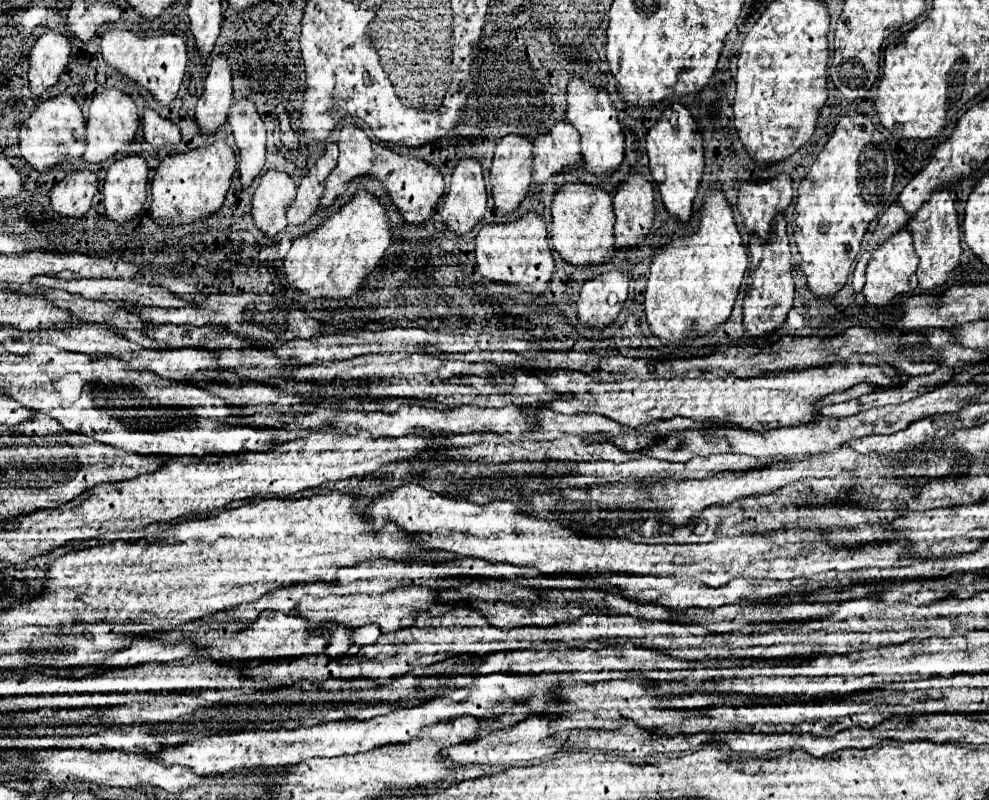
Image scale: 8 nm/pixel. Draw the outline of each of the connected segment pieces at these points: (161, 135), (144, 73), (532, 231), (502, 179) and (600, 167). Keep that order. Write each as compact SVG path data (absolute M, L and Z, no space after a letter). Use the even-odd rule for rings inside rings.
M144 110L142 132L144 132L144 138L152 144L152 148L158 154L168 154L168 152L176 150L176 146L182 140L182 134L180 134L180 128L176 126L176 122L160 116L154 110Z
M110 28L108 32L104 32L100 36L100 50L102 50L102 56L114 68L118 68L122 74L126 74L128 78L136 80L146 90L150 90L162 106L166 106L166 104L170 104L170 100L174 100L174 96L180 88L180 82L184 78L186 62L188 62L184 36L180 36L176 32L142 36L132 30Z
M526 212L512 222L484 224L476 236L476 262L478 270L488 280L518 284L522 292L542 294L554 272L554 258L548 246L546 222L536 212Z
M506 134L494 142L494 160L490 168L490 186L496 208L502 212L512 212L528 194L530 188L530 166L532 166L532 144L528 136Z
M572 76L568 80L566 100L568 100L566 118L580 132L582 158L586 162L586 168L594 174L608 174L608 172L616 170L624 158L624 132L616 118L616 108L612 106L610 92L606 88L598 88L594 84L590 84L584 78Z

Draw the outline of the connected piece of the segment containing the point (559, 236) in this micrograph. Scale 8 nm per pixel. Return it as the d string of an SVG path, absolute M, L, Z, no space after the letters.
M568 182L560 186L552 200L552 242L558 254L576 266L600 264L614 250L614 212L612 198L600 186L584 182Z

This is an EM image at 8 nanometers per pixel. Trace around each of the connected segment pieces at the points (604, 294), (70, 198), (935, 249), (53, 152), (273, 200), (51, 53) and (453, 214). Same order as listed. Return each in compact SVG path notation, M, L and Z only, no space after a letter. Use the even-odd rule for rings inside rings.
M620 270L594 276L582 284L578 298L578 318L586 326L604 328L614 322L628 296L628 276Z
M88 168L70 170L50 190L50 202L52 202L52 208L62 216L84 216L96 192L98 192L96 172Z
M944 188L934 190L930 194L930 200L926 200L926 204L922 204L922 208L912 216L912 220L908 222L908 228L912 230L914 248L916 248L916 254L920 256L920 264L916 270L918 286L922 290L932 290L934 286L942 286L958 268L960 254L962 254L958 212L954 208L954 200L950 192Z
M58 94L48 100L40 100L34 106L30 118L20 126L20 152L36 170L46 170L58 162L74 160L84 154L84 114L70 94Z
M268 170L260 176L258 186L252 196L252 216L256 226L268 234L276 236L286 228L286 206L296 196L296 186L286 172Z
M44 28L44 34L38 36L30 50L30 70L28 80L36 96L40 96L48 86L58 82L58 76L64 72L70 58L70 38L52 28Z
M460 158L454 166L450 192L444 198L440 216L448 230L456 234L468 232L486 212L486 186L478 158Z

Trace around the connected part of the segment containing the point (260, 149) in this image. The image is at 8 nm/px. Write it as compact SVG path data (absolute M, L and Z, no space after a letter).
M248 98L234 100L228 116L228 126L238 146L238 170L242 184L248 186L256 178L266 160L266 128L256 110L256 104Z

